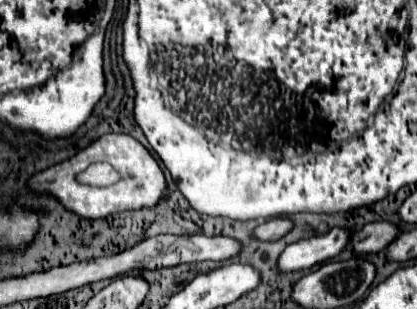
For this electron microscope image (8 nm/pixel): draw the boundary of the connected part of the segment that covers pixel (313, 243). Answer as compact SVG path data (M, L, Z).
M332 228L328 234L288 244L284 252L278 256L278 270L280 272L308 270L316 264L332 260L344 250L348 236L350 236L348 230Z

